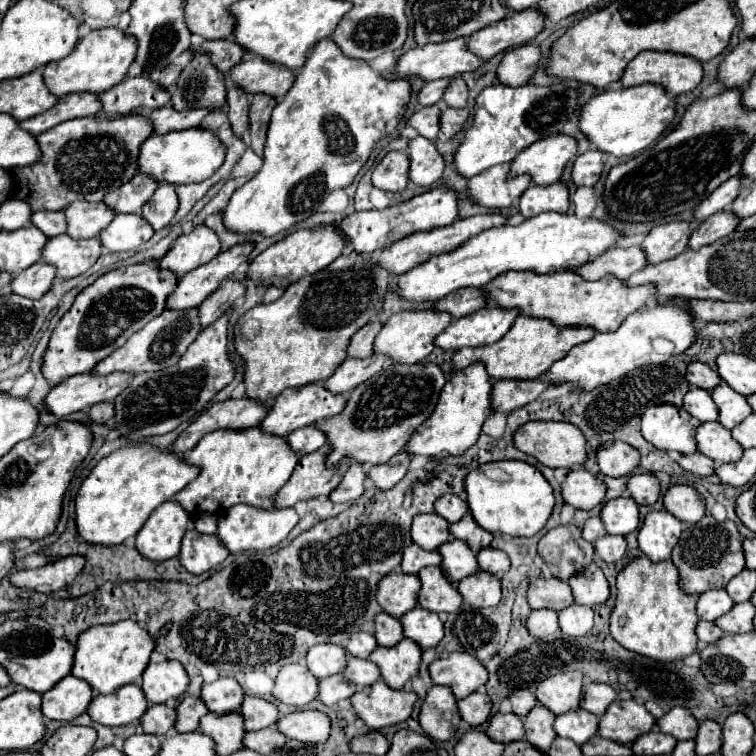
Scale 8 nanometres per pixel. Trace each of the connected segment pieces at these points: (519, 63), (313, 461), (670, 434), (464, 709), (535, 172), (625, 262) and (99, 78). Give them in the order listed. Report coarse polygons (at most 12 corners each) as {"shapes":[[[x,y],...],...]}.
{"shapes":[[[526,44],[504,54],[496,80],[524,86],[536,72],[540,48]],[[324,448],[304,454],[274,508],[328,496],[342,480]],[[650,406],[642,436],[660,450],[694,454],[700,424],[684,408]],[[488,694],[458,700],[462,720],[480,726],[492,712]],[[564,134],[524,148],[508,178],[528,174],[534,186],[556,182],[576,156],[576,140]],[[614,246],[572,272],[588,280],[626,280],[646,266],[640,246]],[[118,28],[92,30],[72,54],[48,62],[56,98],[102,94],[124,80],[136,54]]]}

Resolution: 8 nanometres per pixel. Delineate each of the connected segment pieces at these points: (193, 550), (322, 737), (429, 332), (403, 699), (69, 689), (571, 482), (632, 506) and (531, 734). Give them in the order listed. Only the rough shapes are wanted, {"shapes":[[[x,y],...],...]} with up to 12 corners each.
{"shapes":[[[184,534],[178,560],[190,574],[220,566],[228,550],[214,534]],[[316,710],[282,716],[276,728],[298,742],[326,742],[330,718]],[[404,310],[382,326],[374,354],[418,364],[452,316]],[[382,680],[352,696],[356,714],[372,730],[408,720],[416,692]],[[68,674],[42,696],[50,720],[70,722],[92,702],[92,688]],[[570,470],[562,498],[578,510],[602,504],[606,484],[588,470]],[[632,498],[604,504],[600,518],[608,534],[626,536],[640,524]],[[540,704],[524,718],[526,740],[546,752],[556,716]]]}

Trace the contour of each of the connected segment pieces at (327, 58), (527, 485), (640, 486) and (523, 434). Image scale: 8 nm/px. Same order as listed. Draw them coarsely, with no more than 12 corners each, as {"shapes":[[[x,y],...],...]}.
{"shapes":[[[316,42],[224,226],[274,238],[352,184],[410,84]],[[522,460],[466,476],[484,530],[540,532],[556,504],[542,472]],[[654,474],[630,476],[628,492],[640,506],[660,498]],[[526,422],[518,450],[550,468],[588,460],[584,434],[570,422]]]}

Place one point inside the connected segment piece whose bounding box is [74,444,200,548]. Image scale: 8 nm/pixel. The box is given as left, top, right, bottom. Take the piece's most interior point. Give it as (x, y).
(123, 489)

